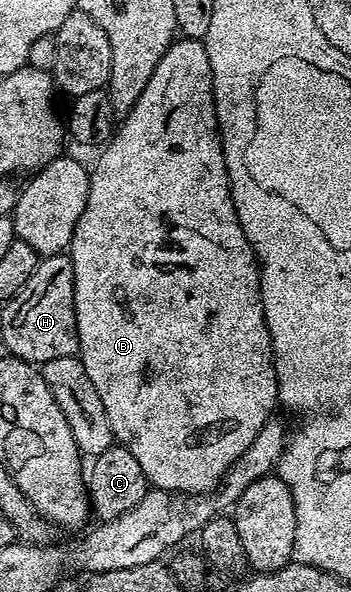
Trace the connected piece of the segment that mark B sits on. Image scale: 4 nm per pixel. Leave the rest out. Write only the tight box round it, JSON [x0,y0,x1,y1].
[67,39,279,495]

